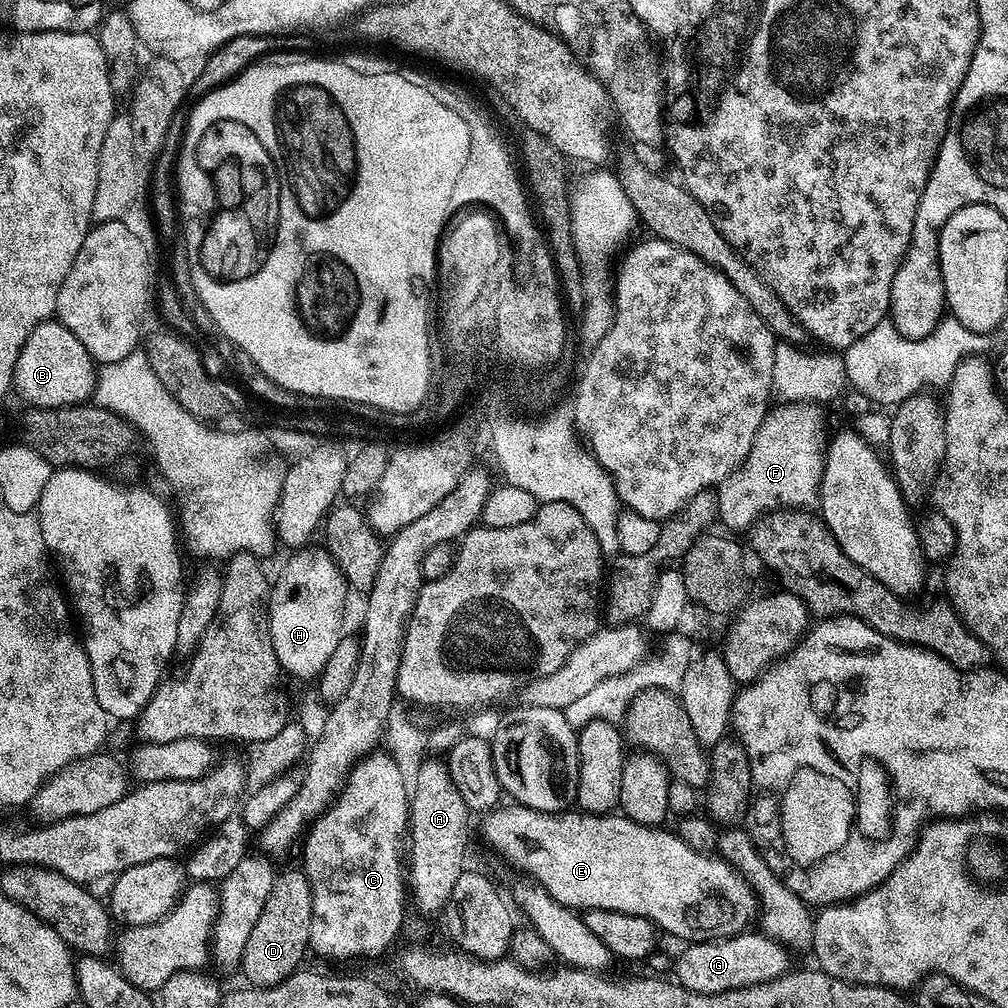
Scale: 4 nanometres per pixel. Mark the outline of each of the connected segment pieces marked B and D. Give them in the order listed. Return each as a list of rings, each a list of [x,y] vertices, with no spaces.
[[[55,319],[39,324],[26,338],[22,354],[14,366],[12,387],[33,409],[69,408],[72,404],[83,404],[93,399],[96,390],[98,365],[91,354],[66,330],[66,326]]]
[[[296,870],[296,872],[281,871],[270,890],[270,898],[266,898],[266,906],[262,906],[262,915],[258,918],[254,930],[250,930],[250,938],[246,938],[246,950],[242,950],[242,958],[238,968],[239,971],[244,971],[244,976],[248,979],[245,981],[249,985],[255,986],[259,980],[273,980],[277,984],[303,965],[300,963],[304,960],[304,952],[309,951],[311,914],[312,884],[308,880],[308,875],[302,870]]]

